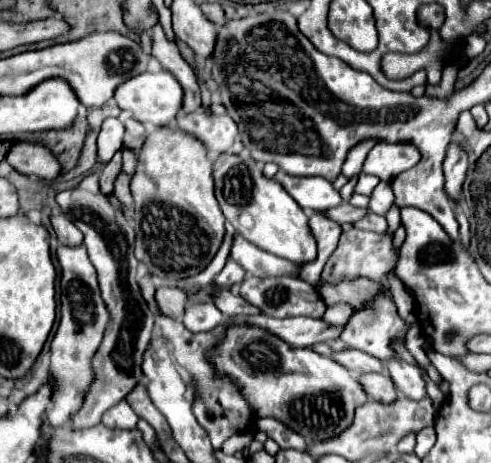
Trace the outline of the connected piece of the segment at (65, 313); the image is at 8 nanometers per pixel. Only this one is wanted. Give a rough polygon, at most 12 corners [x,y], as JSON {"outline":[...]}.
{"outline":[[52,215],[62,245],[60,325],[50,343],[52,427],[90,387],[110,315],[80,229]]}

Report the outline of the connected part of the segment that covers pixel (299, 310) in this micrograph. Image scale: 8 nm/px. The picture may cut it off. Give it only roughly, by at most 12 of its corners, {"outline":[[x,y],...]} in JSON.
{"outline":[[246,277],[240,297],[262,315],[320,319],[314,287],[298,277]]}

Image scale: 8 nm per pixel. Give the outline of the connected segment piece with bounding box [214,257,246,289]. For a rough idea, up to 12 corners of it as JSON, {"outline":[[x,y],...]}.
{"outline":[[226,259],[224,269],[214,277],[214,283],[232,289],[246,277],[246,271]]}

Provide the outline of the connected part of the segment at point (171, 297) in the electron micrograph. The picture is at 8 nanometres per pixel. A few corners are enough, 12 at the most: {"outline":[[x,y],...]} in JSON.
{"outline":[[164,285],[156,301],[164,315],[182,319],[188,293]]}

